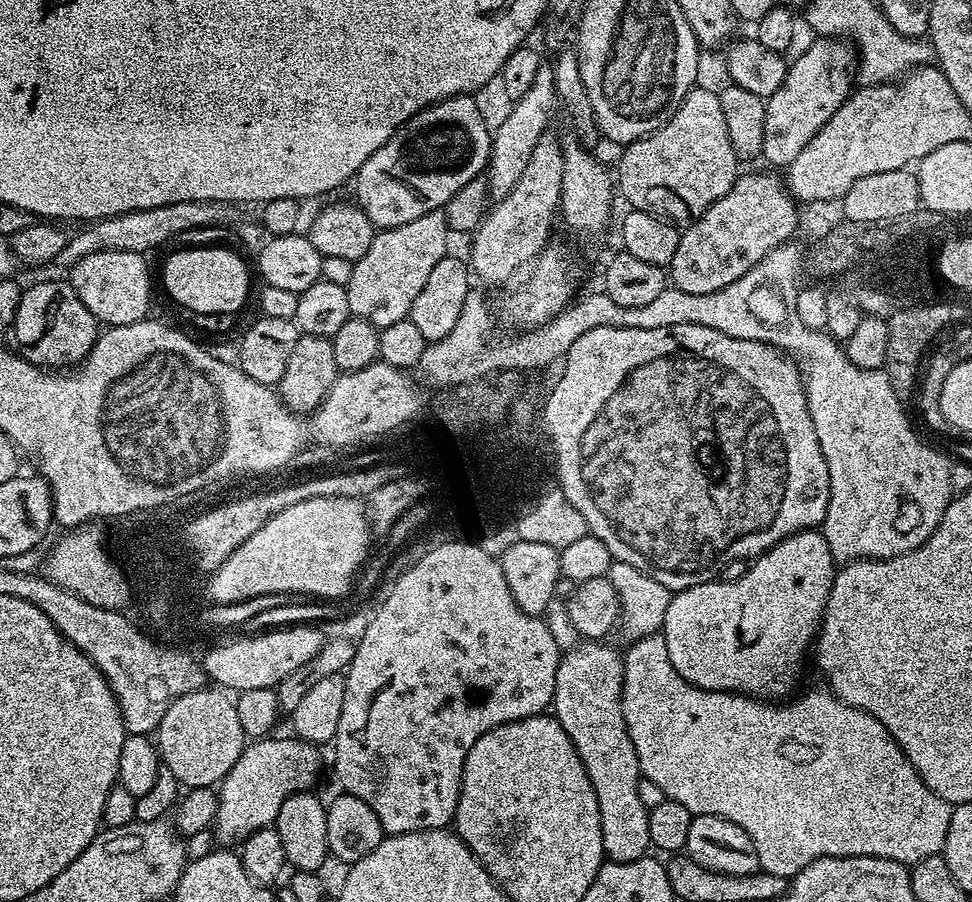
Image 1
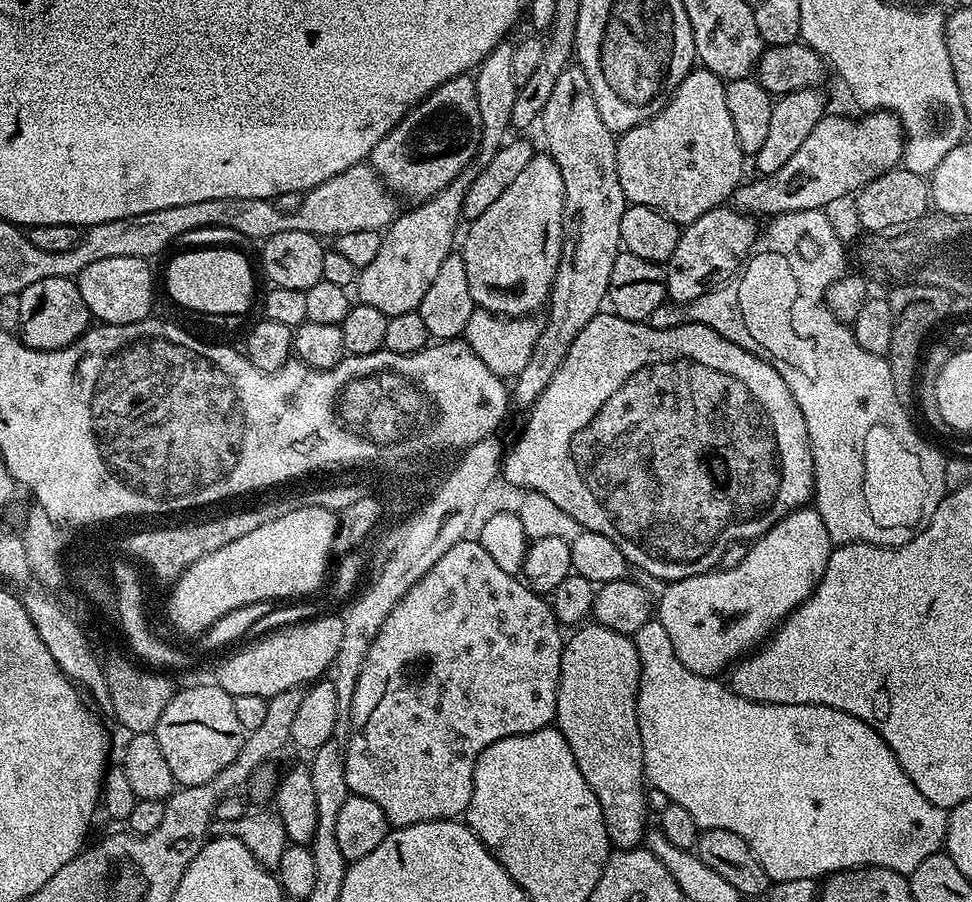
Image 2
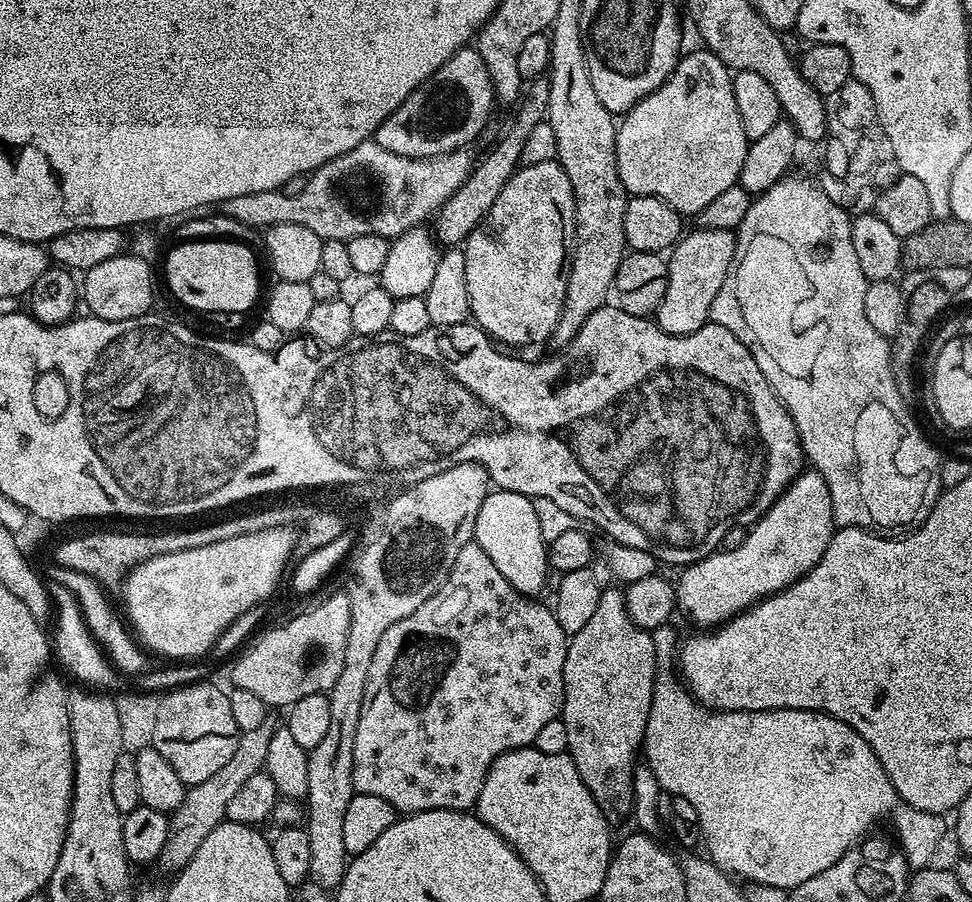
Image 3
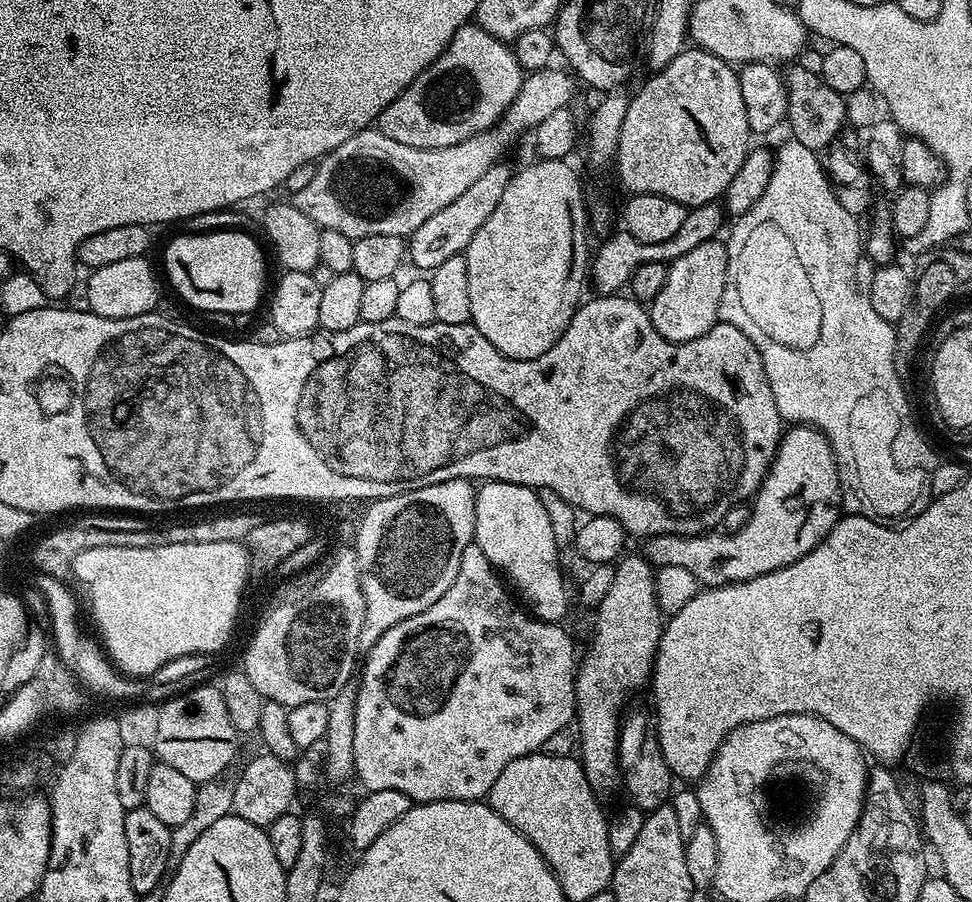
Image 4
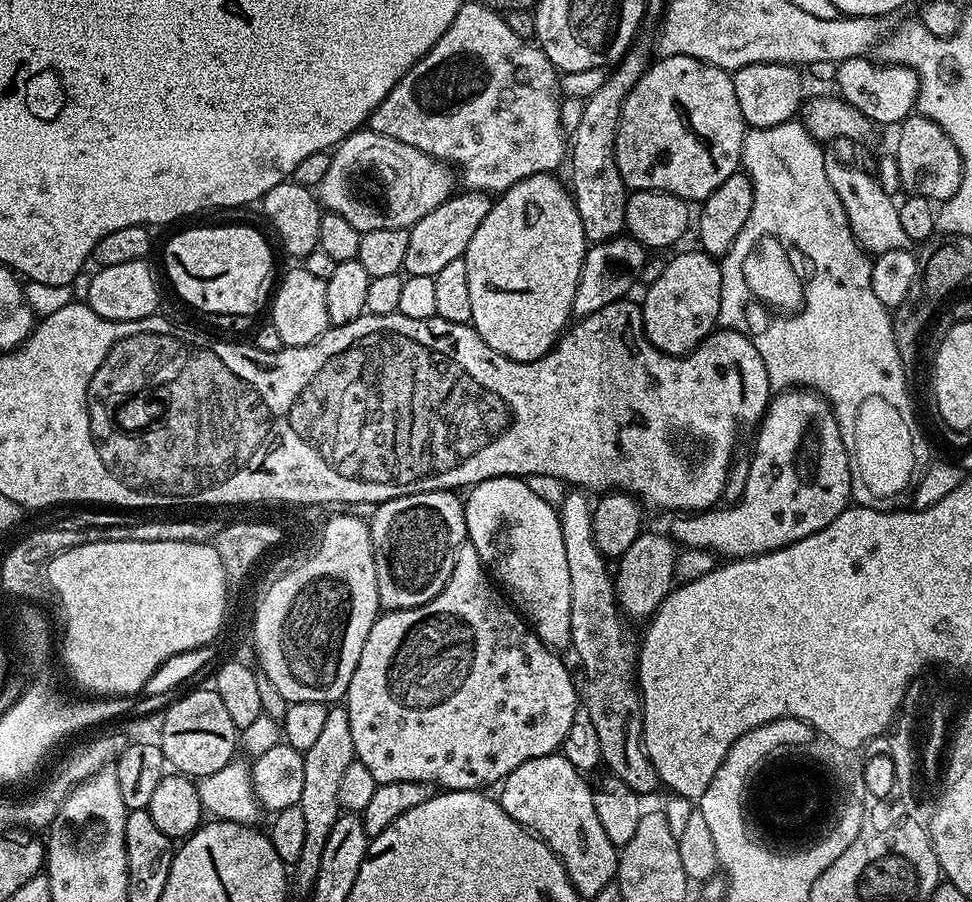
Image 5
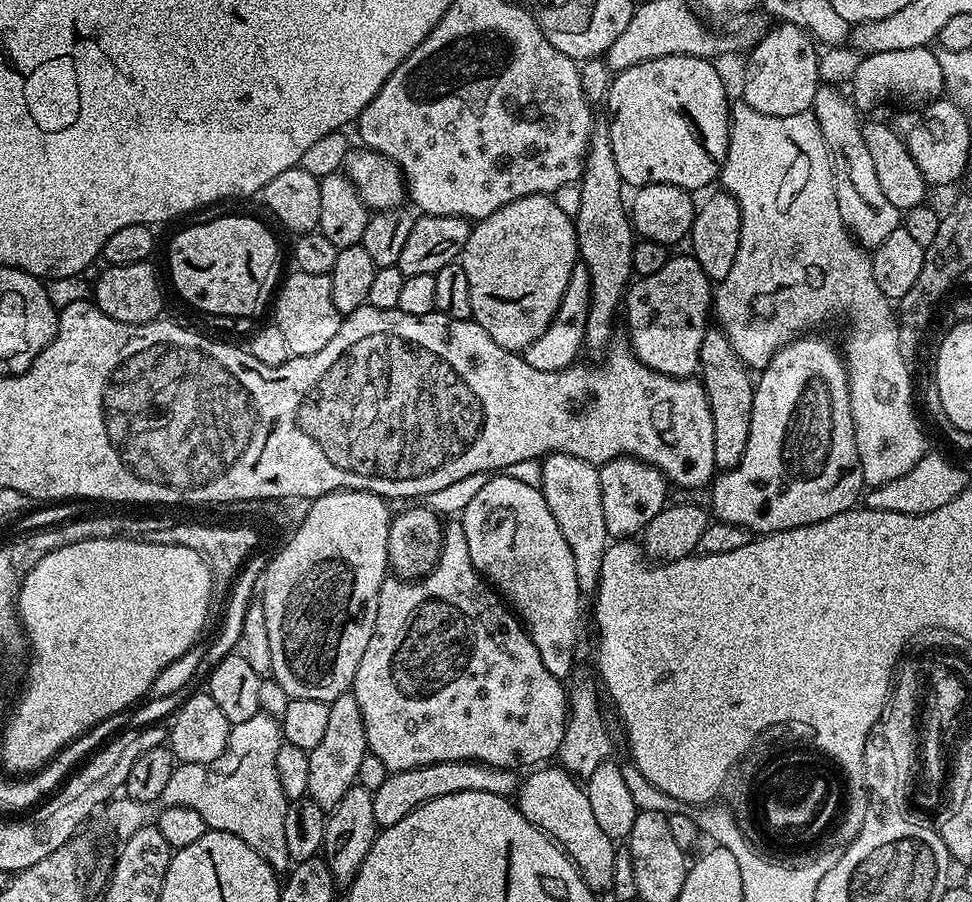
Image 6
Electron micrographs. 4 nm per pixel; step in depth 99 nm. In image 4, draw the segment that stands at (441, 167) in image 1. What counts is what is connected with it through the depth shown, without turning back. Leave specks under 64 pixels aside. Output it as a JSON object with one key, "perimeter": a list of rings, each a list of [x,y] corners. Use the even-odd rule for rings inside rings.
{"perimeter":[[[475,22],[466,23],[450,38],[444,53],[382,110],[375,127],[386,138],[406,142],[406,146],[454,146],[498,123],[505,108],[514,102],[525,75],[513,49],[505,41],[486,34]]]}

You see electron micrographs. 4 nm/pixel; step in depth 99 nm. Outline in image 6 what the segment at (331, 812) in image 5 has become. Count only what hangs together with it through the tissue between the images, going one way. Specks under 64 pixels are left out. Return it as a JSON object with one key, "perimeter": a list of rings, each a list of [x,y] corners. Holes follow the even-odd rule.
{"perimeter":[[[351,691],[342,693],[330,701],[330,715],[326,731],[318,746],[308,753],[310,762],[310,782],[308,783],[307,799],[313,800],[320,808],[330,810],[338,806],[342,794],[357,783],[360,767],[364,764],[364,756],[369,755],[366,742],[366,726],[362,722],[362,710],[352,697]]]}

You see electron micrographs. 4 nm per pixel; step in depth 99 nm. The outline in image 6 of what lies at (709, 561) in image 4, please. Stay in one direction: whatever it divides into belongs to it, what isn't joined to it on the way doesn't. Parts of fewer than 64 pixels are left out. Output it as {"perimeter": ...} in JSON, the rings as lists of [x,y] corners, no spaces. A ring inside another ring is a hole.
{"perimeter":[[[805,334],[790,341],[759,369],[753,390],[750,432],[741,461],[732,469],[721,471],[710,485],[710,512],[716,520],[746,526],[753,534],[767,534],[810,526],[857,507],[856,499],[859,496],[861,499],[866,485],[856,449],[848,370],[841,349],[816,335],[820,334]]]}

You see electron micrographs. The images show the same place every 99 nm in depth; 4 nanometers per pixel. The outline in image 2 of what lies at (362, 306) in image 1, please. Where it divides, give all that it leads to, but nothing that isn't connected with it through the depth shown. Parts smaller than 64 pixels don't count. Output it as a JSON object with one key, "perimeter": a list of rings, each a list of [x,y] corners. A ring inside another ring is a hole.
{"perimeter":[[[505,42],[503,44],[499,44],[497,48],[494,50],[490,50],[490,54],[486,54],[486,58],[482,61],[479,68],[475,69],[474,79],[476,82],[476,93],[478,94],[478,118],[480,119],[480,142],[476,146],[476,156],[473,158],[467,166],[458,173],[454,179],[444,187],[441,192],[436,192],[432,195],[428,200],[421,200],[415,206],[409,207],[412,208],[409,212],[401,211],[399,215],[397,215],[396,219],[392,221],[391,224],[388,225],[386,231],[382,235],[382,246],[378,246],[378,254],[375,258],[370,262],[370,266],[366,266],[365,268],[359,269],[358,275],[356,277],[356,282],[354,285],[354,292],[358,295],[359,303],[365,304],[366,306],[374,306],[375,309],[380,310],[382,314],[386,317],[389,316],[397,316],[398,314],[406,314],[407,312],[415,312],[420,307],[420,303],[422,302],[422,297],[426,295],[426,290],[430,290],[430,282],[434,282],[434,278],[438,274],[439,268],[442,267],[442,262],[446,262],[446,258],[449,254],[454,251],[455,242],[458,240],[458,232],[456,236],[456,227],[459,224],[462,224],[462,215],[461,208],[463,206],[463,199],[466,198],[466,192],[470,189],[470,186],[473,185],[475,180],[478,177],[478,174],[481,174],[482,170],[485,170],[486,166],[489,165],[491,161],[494,159],[494,154],[498,153],[501,148],[501,145],[505,143],[506,137],[509,135],[507,132],[510,132],[510,125],[512,122],[512,111],[514,110],[514,98],[516,97],[516,89],[517,86],[514,82],[513,75],[513,55],[514,55],[514,47],[511,43]]]}

